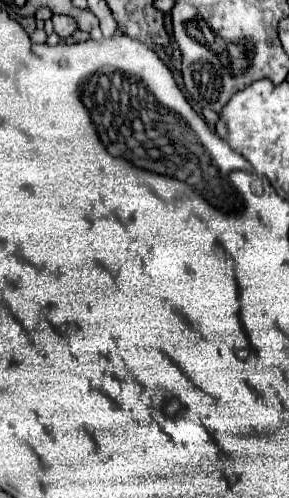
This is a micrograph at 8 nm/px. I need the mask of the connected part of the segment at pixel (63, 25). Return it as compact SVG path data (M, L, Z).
M53 16L53 24L55 24L55 32L61 38L67 38L77 30L77 22L71 16Z

